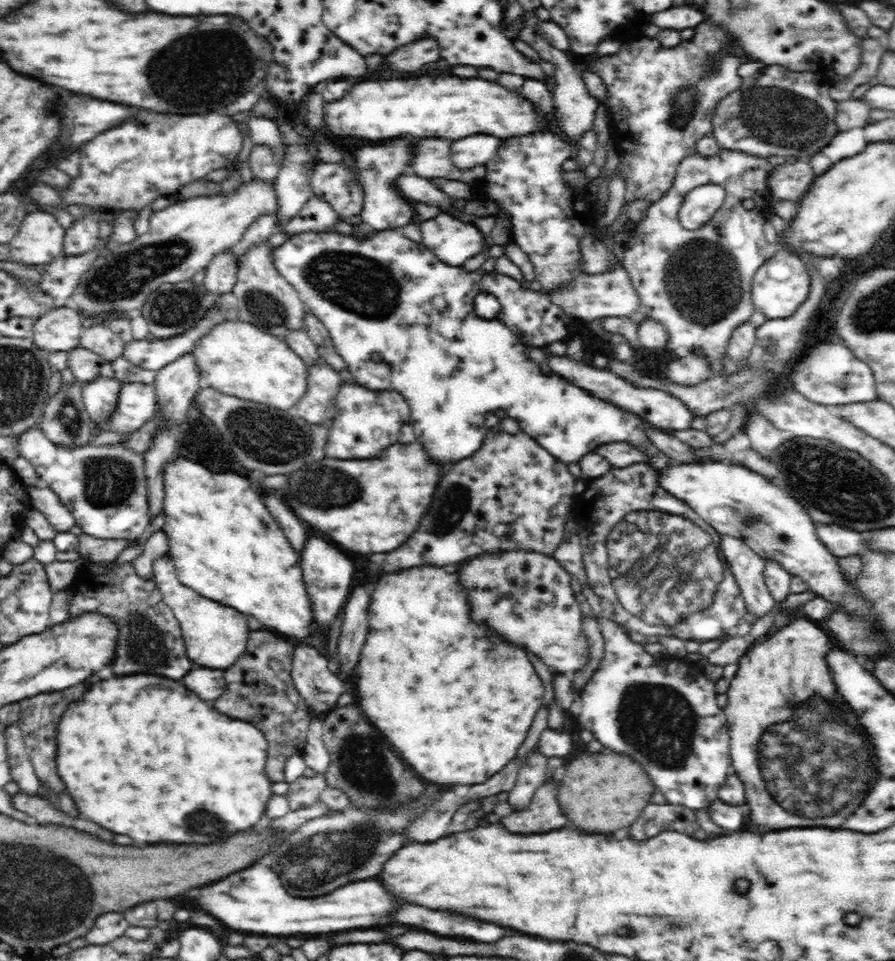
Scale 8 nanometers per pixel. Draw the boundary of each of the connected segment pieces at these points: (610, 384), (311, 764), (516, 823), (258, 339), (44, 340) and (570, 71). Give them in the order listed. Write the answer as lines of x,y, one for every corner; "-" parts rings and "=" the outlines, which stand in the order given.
539,349
539,356
542,356
543,360
549,360
550,370
554,374
569,380
572,384
584,390
590,390
592,395
598,396
609,404
638,414
648,424
652,424
653,428
663,429
667,434
676,430
692,428
692,420
694,420
695,414
686,407
682,400
668,394
668,392
650,390
650,388
634,388
632,384
628,384
626,379
616,376
608,369
597,369
582,360
566,357
566,355
556,356
=
310,708
308,711
310,711
310,726
306,732
306,744
302,758
306,767
313,769
315,773
325,775
330,766
330,755
322,746
322,721
=
544,784
532,797
526,810
514,811
501,822
506,822
510,830
554,830
554,826
566,826
568,818
560,812
556,786
=
224,321
214,325
191,352
196,357
200,376
208,386
280,410
298,404
306,386
308,368
278,336
270,336
253,324
242,321
=
68,306
46,313
34,323
34,345
50,352
69,352
79,347
83,318
80,311
=
526,11
525,15
525,25
519,34
519,38
524,42
527,42
538,54
541,59
553,63
555,70
554,75
550,82
554,85
551,91
553,96
553,101
555,104
555,109
557,110
558,122
561,123
560,126
556,127
557,132
561,132
566,135
566,138
573,139
573,144
582,138
582,134
586,134
588,130
592,130
592,124
594,124
594,113
599,106
598,101
588,92
586,83
582,78
582,74
577,66
574,66
572,59
568,58
564,51
558,50
553,46
550,46
535,32
536,25
540,22
538,17
534,15
535,11

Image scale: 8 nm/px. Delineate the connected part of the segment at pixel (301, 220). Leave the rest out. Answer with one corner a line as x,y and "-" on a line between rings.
313,194
305,202
298,216
294,216
282,232
294,235
302,231
328,231
340,222
338,216
330,203

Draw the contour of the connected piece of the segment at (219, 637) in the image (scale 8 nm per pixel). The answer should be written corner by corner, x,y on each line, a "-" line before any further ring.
170,554
157,556
152,564
153,580
163,596
163,601
171,608
182,629
182,638
186,642
186,654
200,667
226,670
234,664
247,644
248,616
231,606
222,606
215,600
208,600
197,591
184,586
172,562

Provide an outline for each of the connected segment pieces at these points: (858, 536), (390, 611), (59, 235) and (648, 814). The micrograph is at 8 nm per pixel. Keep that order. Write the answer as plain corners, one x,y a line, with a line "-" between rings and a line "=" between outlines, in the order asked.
840,523
817,525
817,537
837,557
860,556
866,548
861,531
=
430,563
424,564
426,568
418,566
418,568
410,568
404,570
400,574
386,574
376,582
376,590
372,594
372,602
370,602
370,610
368,610
368,638
366,644
362,648
362,656
360,656
360,664
355,674
358,675
358,685
356,695
358,696
358,704
366,713
366,718
374,723
378,730
390,740
393,750
398,750
398,754
402,754
402,758
406,758
406,762
414,768
416,776
428,783
441,784
442,787
450,788
466,785
478,785
487,782
490,774
496,774
510,762
516,758
518,748
524,744
528,730
534,722
534,716
538,712
538,708
542,706
542,696
544,696
544,684
542,680
536,676
534,666
528,660
528,654
522,648
514,648
508,646
498,634
494,634
490,628
486,626
478,626
468,618
468,600
464,594
464,588
460,584
458,574
450,574
444,572
441,566
430,566
=
42,210
27,213
9,242
10,260
22,263
22,265
48,265
50,261
63,254
64,238
65,229
54,215
=
674,803
650,804
638,820
628,828
628,834
638,834
638,838
650,838
650,834
658,834
658,830
682,830
682,834
694,834
694,838
706,838
706,832
696,822
697,814
690,808

